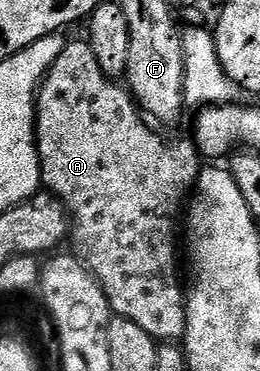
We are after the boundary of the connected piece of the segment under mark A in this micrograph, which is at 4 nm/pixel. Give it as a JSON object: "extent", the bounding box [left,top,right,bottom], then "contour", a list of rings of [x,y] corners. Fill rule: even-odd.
{"extent":[37,40,203,343],"contour":[[[70,40],[66,44],[63,55],[55,59],[49,69],[49,74],[41,82],[37,90],[37,153],[41,156],[41,183],[53,196],[58,197],[65,205],[65,211],[71,222],[72,252],[77,260],[82,261],[90,275],[99,283],[103,295],[107,295],[110,310],[123,319],[131,319],[131,323],[143,327],[147,335],[151,335],[161,343],[177,343],[184,338],[187,327],[187,311],[185,310],[186,290],[181,290],[181,277],[177,274],[177,237],[179,241],[179,226],[183,221],[183,210],[190,200],[197,183],[197,176],[203,168],[203,158],[197,151],[196,144],[189,141],[164,141],[157,133],[149,130],[150,122],[143,119],[143,114],[137,107],[132,93],[124,84],[114,78],[103,75],[99,62],[95,59],[95,51],[91,51],[88,40]]]}

